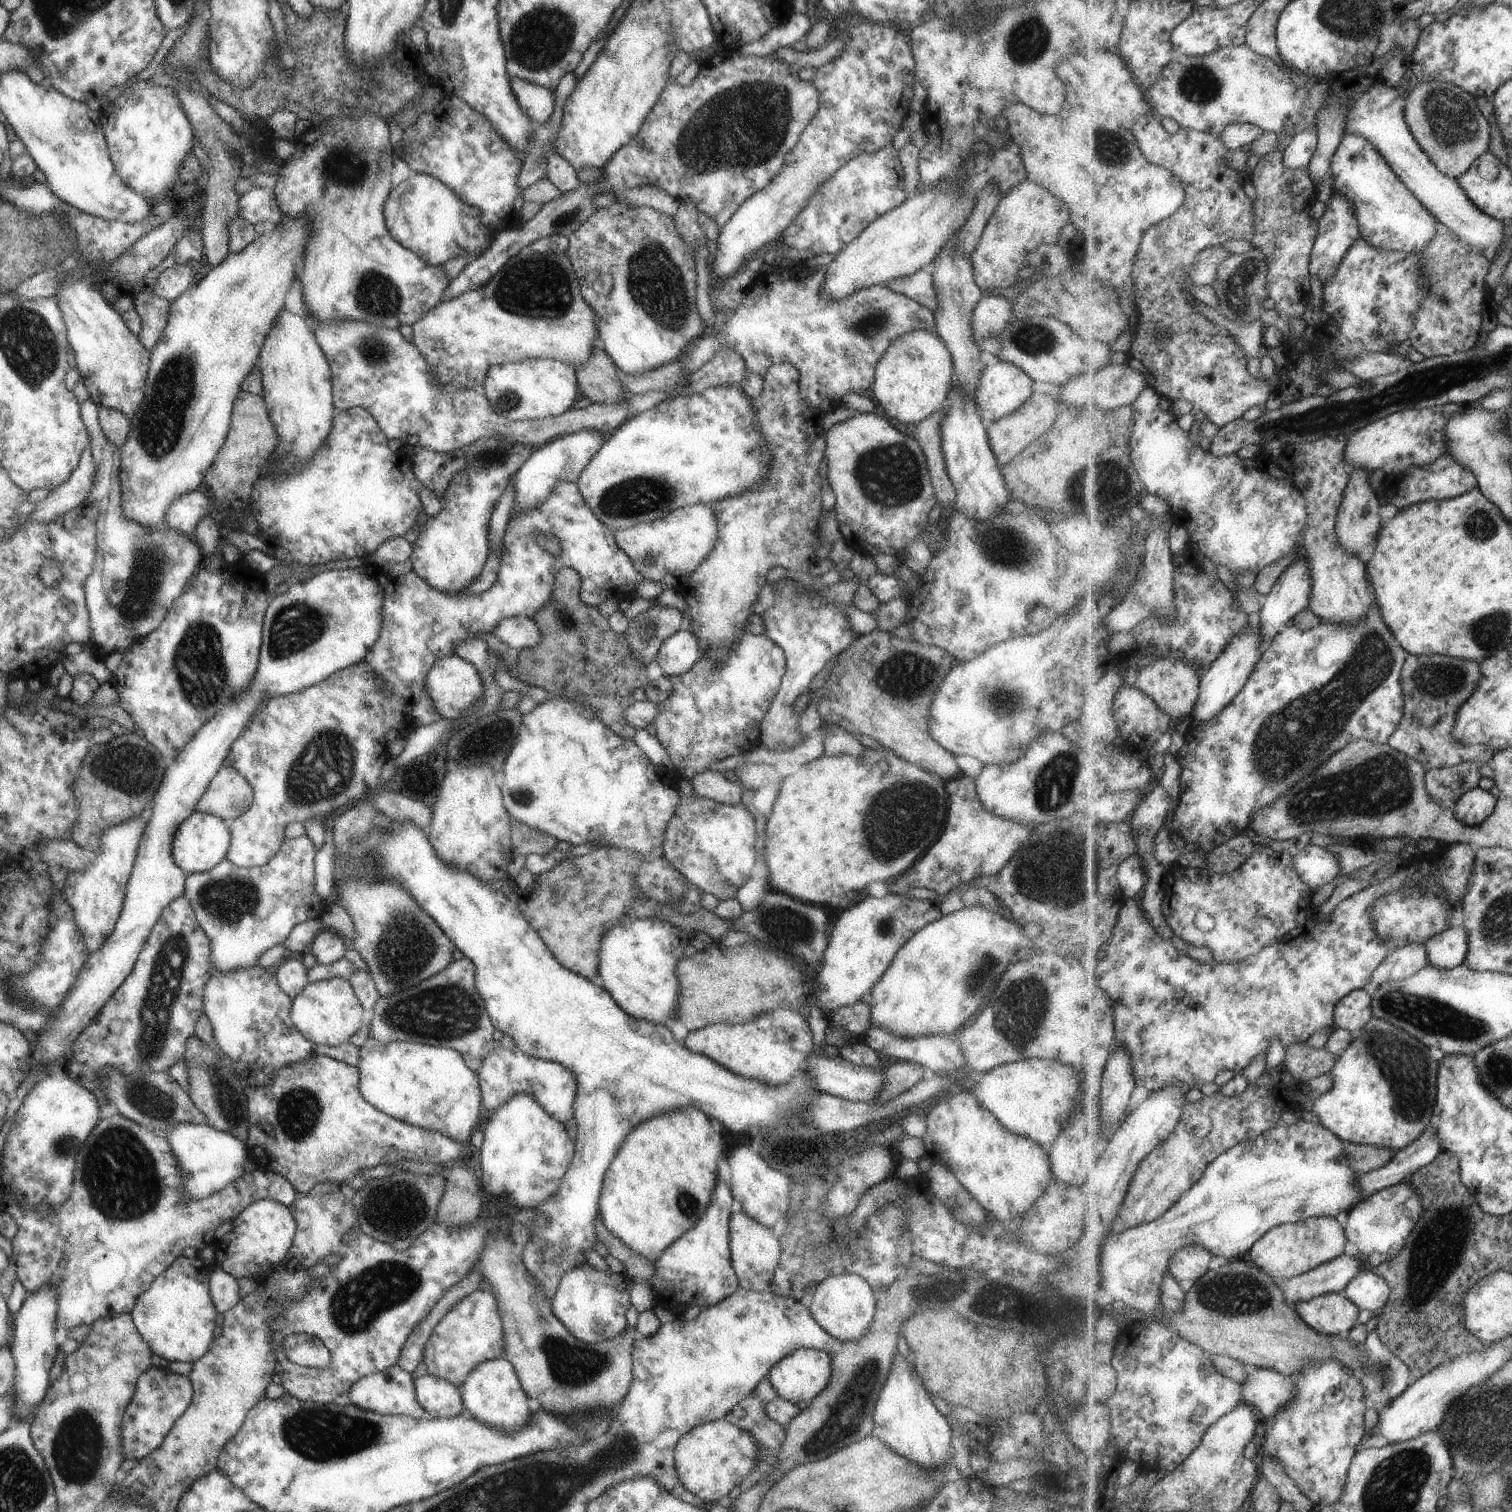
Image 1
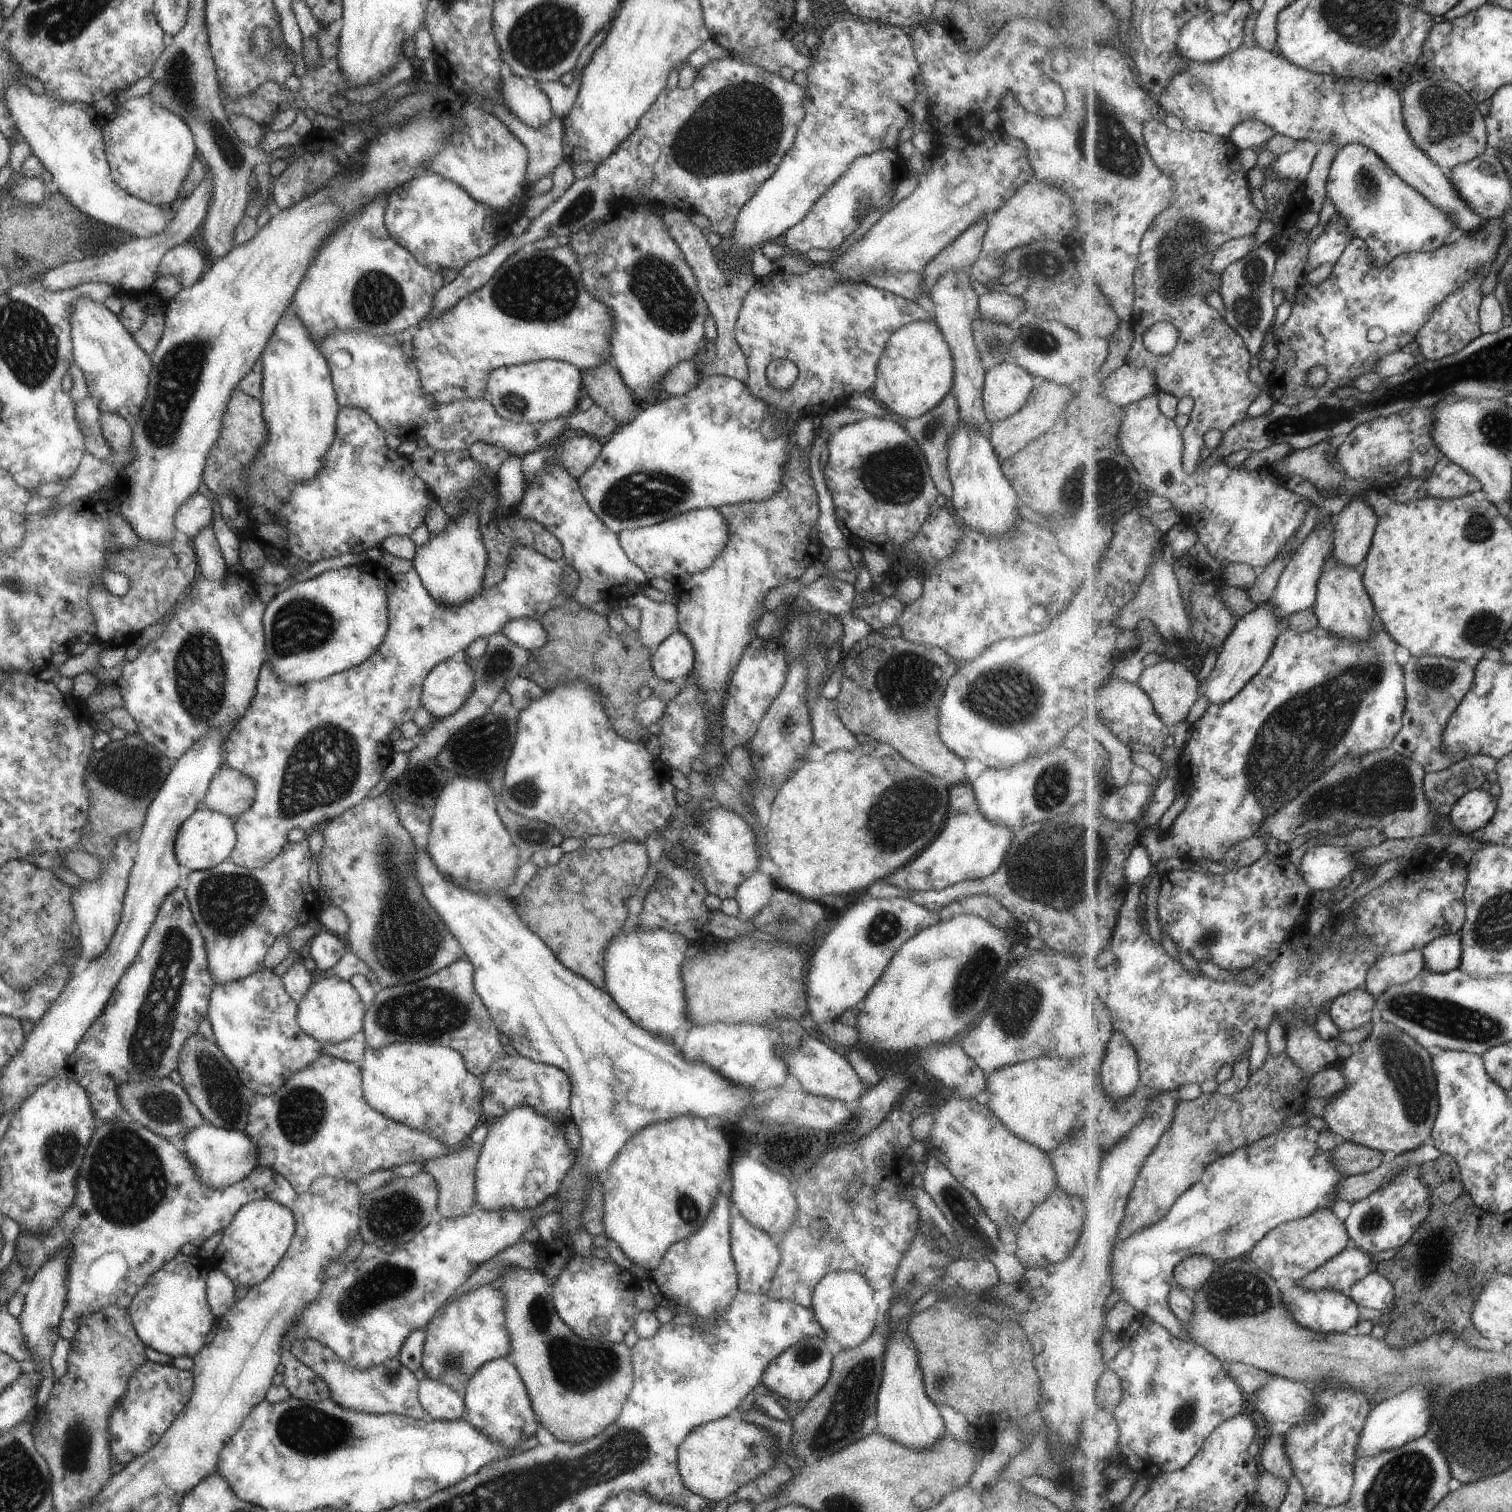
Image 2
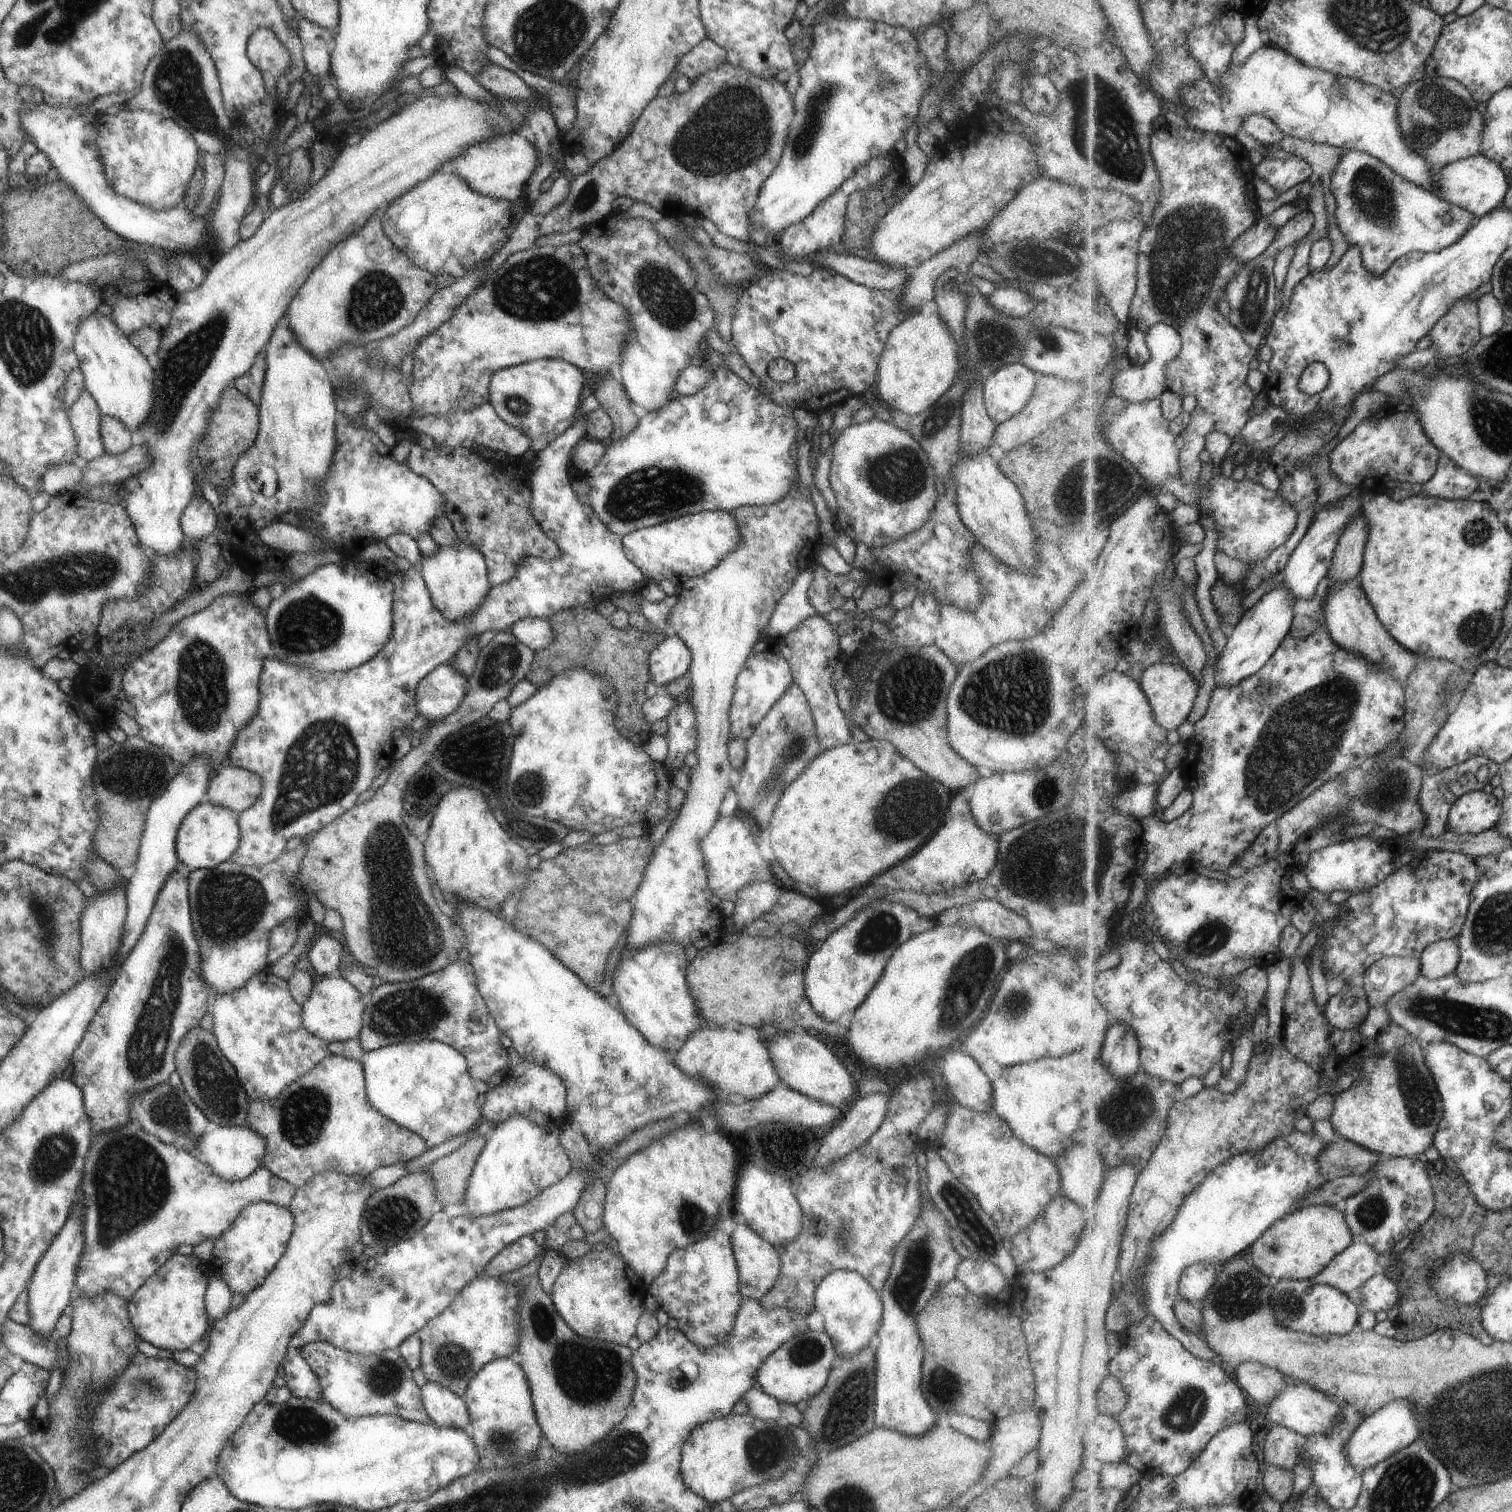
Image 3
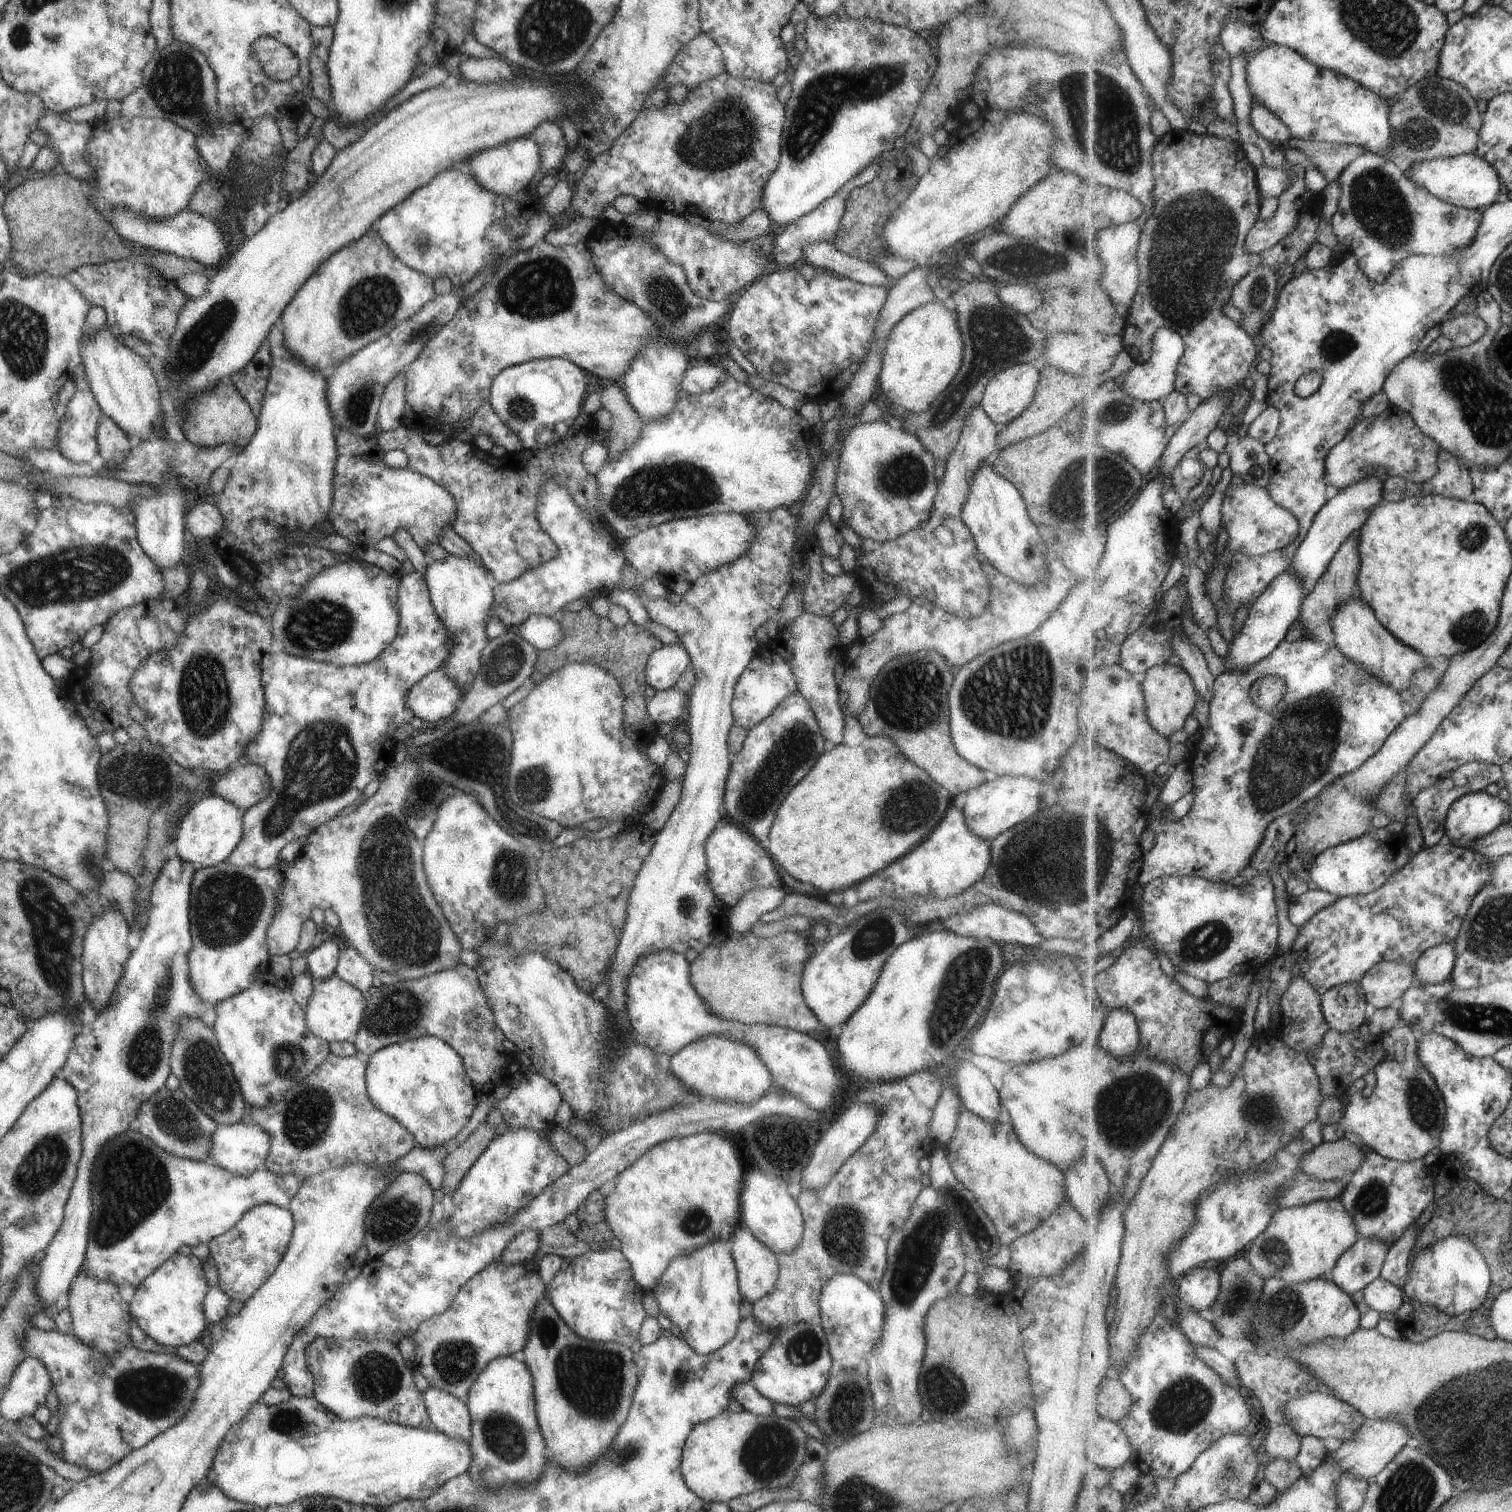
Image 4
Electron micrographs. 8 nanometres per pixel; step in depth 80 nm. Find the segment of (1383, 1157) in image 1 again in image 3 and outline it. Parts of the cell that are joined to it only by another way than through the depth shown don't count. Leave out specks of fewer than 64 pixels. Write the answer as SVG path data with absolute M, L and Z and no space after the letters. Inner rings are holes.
M1338 1137L1323 1149L1316 1161L1324 1178L1330 1181L1339 1177L1364 1176L1379 1162L1379 1155L1355 1141Z

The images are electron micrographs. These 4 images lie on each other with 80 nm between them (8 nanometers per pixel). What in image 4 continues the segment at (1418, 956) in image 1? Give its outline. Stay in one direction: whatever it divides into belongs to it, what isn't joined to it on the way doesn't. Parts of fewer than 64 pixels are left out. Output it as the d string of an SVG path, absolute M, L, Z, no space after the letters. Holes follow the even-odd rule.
M1381 961L1360 980L1366 1000L1377 1009L1397 1005L1406 990L1416 982L1414 967L1405 963Z

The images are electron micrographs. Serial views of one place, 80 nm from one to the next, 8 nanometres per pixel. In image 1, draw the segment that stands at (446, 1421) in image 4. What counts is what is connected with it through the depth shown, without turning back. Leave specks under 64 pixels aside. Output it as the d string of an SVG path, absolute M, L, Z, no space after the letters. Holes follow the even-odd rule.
M427 1373L414 1379L417 1404L433 1417L454 1417L464 1412L458 1387Z

